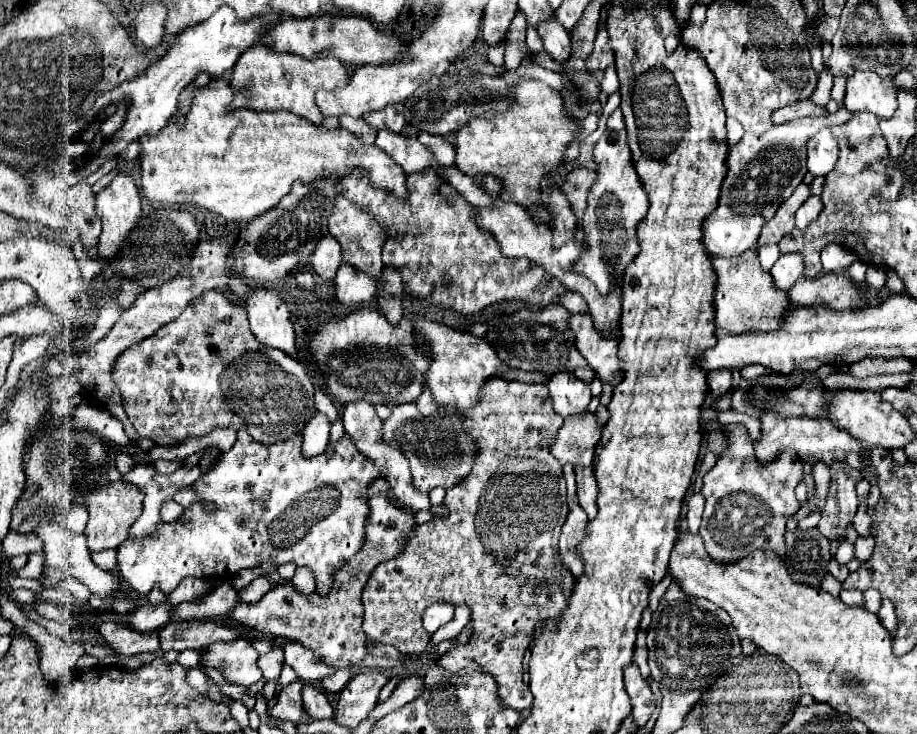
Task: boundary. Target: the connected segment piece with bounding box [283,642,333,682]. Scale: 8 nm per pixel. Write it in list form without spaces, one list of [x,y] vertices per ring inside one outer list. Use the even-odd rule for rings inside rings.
[[[287,642],[283,650],[285,650],[285,662],[293,666],[297,678],[303,682],[323,680],[327,674],[333,672],[313,650],[305,648],[299,642]]]

